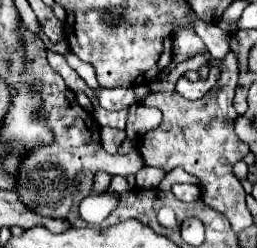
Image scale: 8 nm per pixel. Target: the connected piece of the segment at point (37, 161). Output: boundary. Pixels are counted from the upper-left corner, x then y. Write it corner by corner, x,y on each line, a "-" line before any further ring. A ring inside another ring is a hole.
24,25
24,39
26,43
26,55
28,55
28,65
30,65
30,75
36,81
36,89
44,97
44,111
48,113
48,125
52,127
56,135
54,147
42,147
24,163
24,171
20,173
20,187
16,193
20,199
24,199
24,205
32,207
34,211
40,211
40,215
52,215
52,217
68,217
68,211
72,207
72,191
74,191
74,177
80,171
108,171
112,175
124,175
128,177
130,173
136,173
138,169
144,167
144,161
140,159
140,153
134,149
130,155
110,155
102,149
100,145
100,125
94,121
92,113
82,109
76,103
76,95
66,87
64,79
60,73
56,73
48,61
46,61
46,49
42,39
32,35

